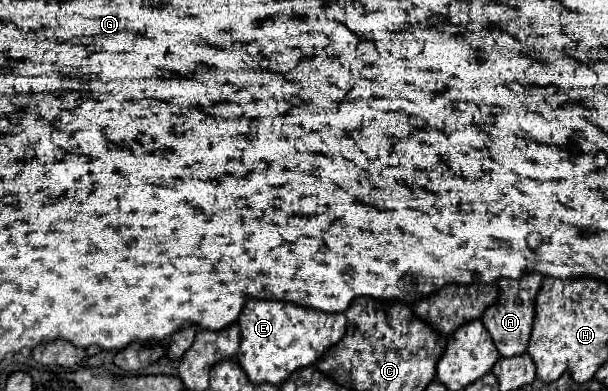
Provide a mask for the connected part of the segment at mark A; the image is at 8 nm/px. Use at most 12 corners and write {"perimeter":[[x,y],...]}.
{"perimeter":[[543,275],[501,279],[481,321],[501,357],[527,351]]}

